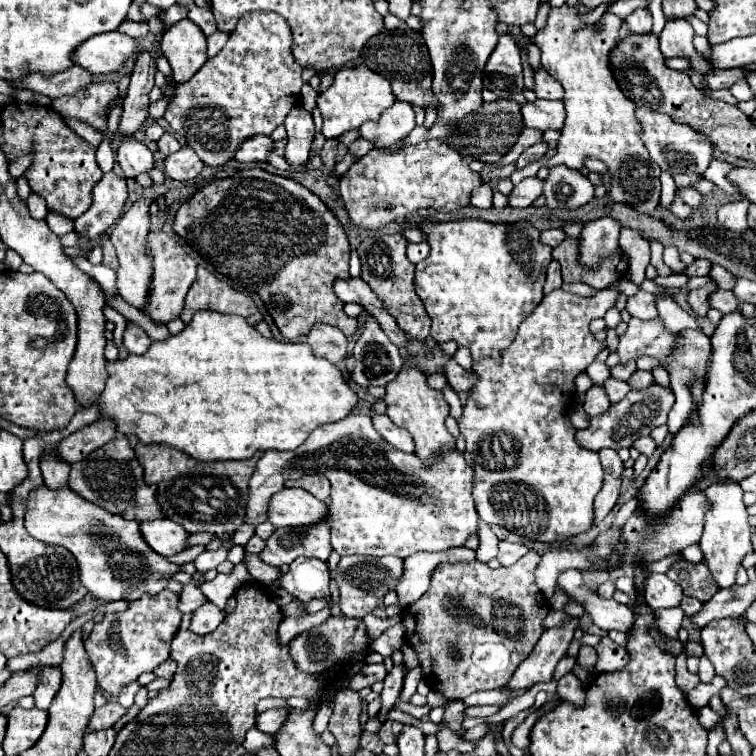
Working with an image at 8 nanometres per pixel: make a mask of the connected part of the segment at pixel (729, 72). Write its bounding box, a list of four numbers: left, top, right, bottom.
[704,69,748,91]

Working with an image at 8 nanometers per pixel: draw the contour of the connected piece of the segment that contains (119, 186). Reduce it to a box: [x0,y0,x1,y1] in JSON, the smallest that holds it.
[74,171,126,237]

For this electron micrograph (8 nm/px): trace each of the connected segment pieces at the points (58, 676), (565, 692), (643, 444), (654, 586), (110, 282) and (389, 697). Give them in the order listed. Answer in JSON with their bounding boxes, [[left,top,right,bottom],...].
[[32,667,62,709],[557,672,584,705],[634,435,656,457],[644,573,682,609],[73,257,118,299],[378,665,406,721]]

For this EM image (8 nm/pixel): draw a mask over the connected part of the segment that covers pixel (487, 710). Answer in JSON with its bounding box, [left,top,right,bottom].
[464,705,502,717]

